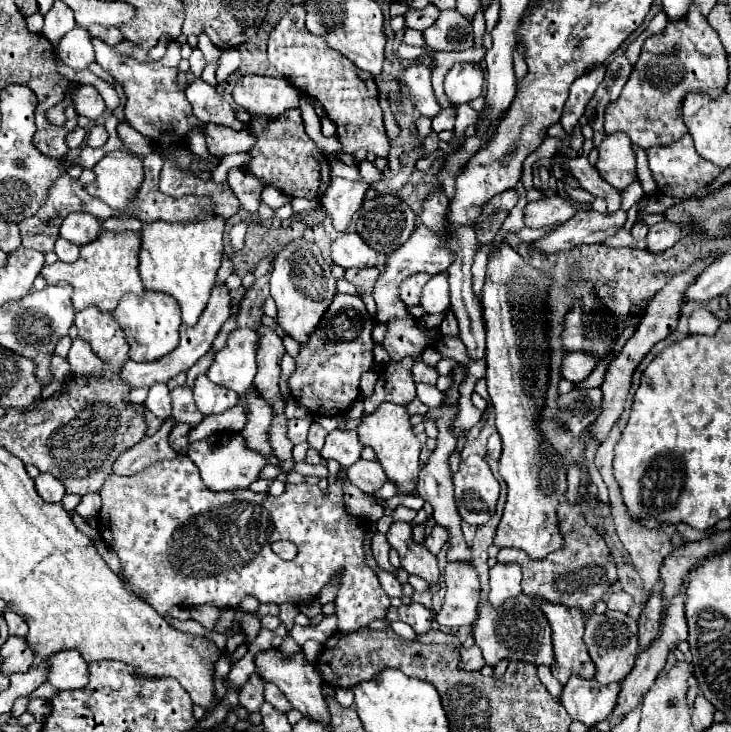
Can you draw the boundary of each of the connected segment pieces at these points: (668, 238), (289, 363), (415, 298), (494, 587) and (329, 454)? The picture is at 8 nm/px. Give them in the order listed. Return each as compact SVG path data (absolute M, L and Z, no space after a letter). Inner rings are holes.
M659 222L659 224L649 228L649 234L647 234L647 252L653 252L653 254L665 252L667 248L671 248L681 238L683 238L683 230L681 230L679 224Z
M285 354L283 360L281 360L281 382L279 382L279 386L281 386L281 394L283 394L285 400L291 396L289 390L287 390L287 378L289 378L289 374L291 374L293 370L295 370L295 360L293 360L289 354Z
M413 274L413 278L405 278L405 282L401 282L401 288L399 288L401 300L403 300L407 306L417 304L417 302L419 302L421 288L425 286L425 282L427 282L429 278L431 278L429 274Z
M497 562L489 570L489 604L503 606L507 600L521 596L521 566L517 564L501 564Z
M333 430L327 434L327 442L321 450L323 458L333 458L337 460L343 468L353 466L359 458L361 458L361 450L365 446L361 446L357 432L355 430Z

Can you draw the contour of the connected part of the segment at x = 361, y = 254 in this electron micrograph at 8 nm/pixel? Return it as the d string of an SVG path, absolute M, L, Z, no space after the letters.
M355 232L343 234L331 244L331 260L341 268L363 268L363 266L377 266L379 258L377 252L371 250Z

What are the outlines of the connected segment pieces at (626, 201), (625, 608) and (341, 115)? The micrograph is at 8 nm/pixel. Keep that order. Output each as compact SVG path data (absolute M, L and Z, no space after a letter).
M633 182L631 186L627 186L623 192L621 192L621 210L629 210L633 204L637 204L643 196L643 188L639 186L639 182Z
M619 590L619 592L613 592L605 598L605 604L607 604L607 610L617 610L617 612L629 612L629 608L633 606L633 598Z
M303 4L291 6L275 26L269 36L267 52L269 62L289 80L289 84L323 104L327 116L337 124L337 138L343 144L343 152L355 154L357 150L365 148L377 158L387 158L391 145L383 124L383 112L379 108L379 90L375 78L363 70L357 70L353 62L329 48L323 38L305 30Z

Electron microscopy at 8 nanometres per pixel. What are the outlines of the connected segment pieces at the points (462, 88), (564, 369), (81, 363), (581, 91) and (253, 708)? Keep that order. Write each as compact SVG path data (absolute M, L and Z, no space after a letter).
M455 64L445 76L445 94L453 104L465 104L483 94L483 68L479 64Z
M565 354L563 356L563 364L561 364L561 378L571 380L571 382L579 382L585 380L587 374L591 374L591 370L595 368L595 360L589 354Z
M75 338L67 356L71 370L75 376L93 376L93 378L103 378L103 368L105 362L101 362L101 358L97 358L97 354L93 354L91 346L81 340Z
M593 66L593 70L589 70L589 74L581 74L581 78L577 78L577 82L573 82L569 100L567 100L567 104L563 108L563 116L561 116L561 124L563 124L565 132L571 132L575 128L575 124L579 122L579 118L585 112L585 106L593 98L597 86L601 84L603 76L605 76L605 66Z
M253 672L247 680L247 684L241 688L239 692L239 704L243 708L247 708L249 712L257 712L263 704L263 684L261 684L261 678L257 672Z

